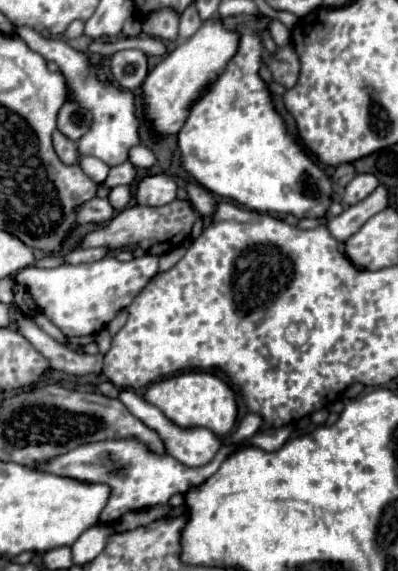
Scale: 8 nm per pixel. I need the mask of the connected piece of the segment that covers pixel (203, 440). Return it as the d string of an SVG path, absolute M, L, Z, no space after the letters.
M122 391L120 393L120 401L138 417L142 419L148 427L152 427L154 431L158 431L158 435L162 437L164 445L166 445L166 453L172 455L174 459L178 459L180 463L184 463L186 467L202 467L206 463L210 463L216 455L216 451L224 445L224 441L220 437L216 437L212 431L208 429L182 429L178 425L174 425L168 417L164 417L164 413L160 409L156 409L154 405L146 403L140 395L136 395L134 391Z

